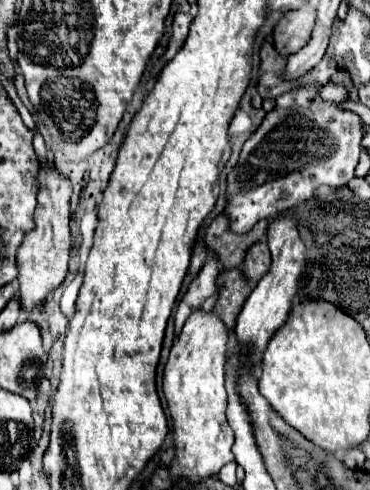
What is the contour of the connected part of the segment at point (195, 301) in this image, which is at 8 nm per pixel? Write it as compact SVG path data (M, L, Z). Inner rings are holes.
M211 255L207 259L207 263L203 265L203 269L199 271L199 275L191 281L189 291L185 293L185 297L181 299L177 313L175 313L175 331L179 333L187 321L187 317L191 315L191 311L203 307L203 309L211 309L219 297L219 285L217 285L217 275L219 275L219 259L215 255Z

